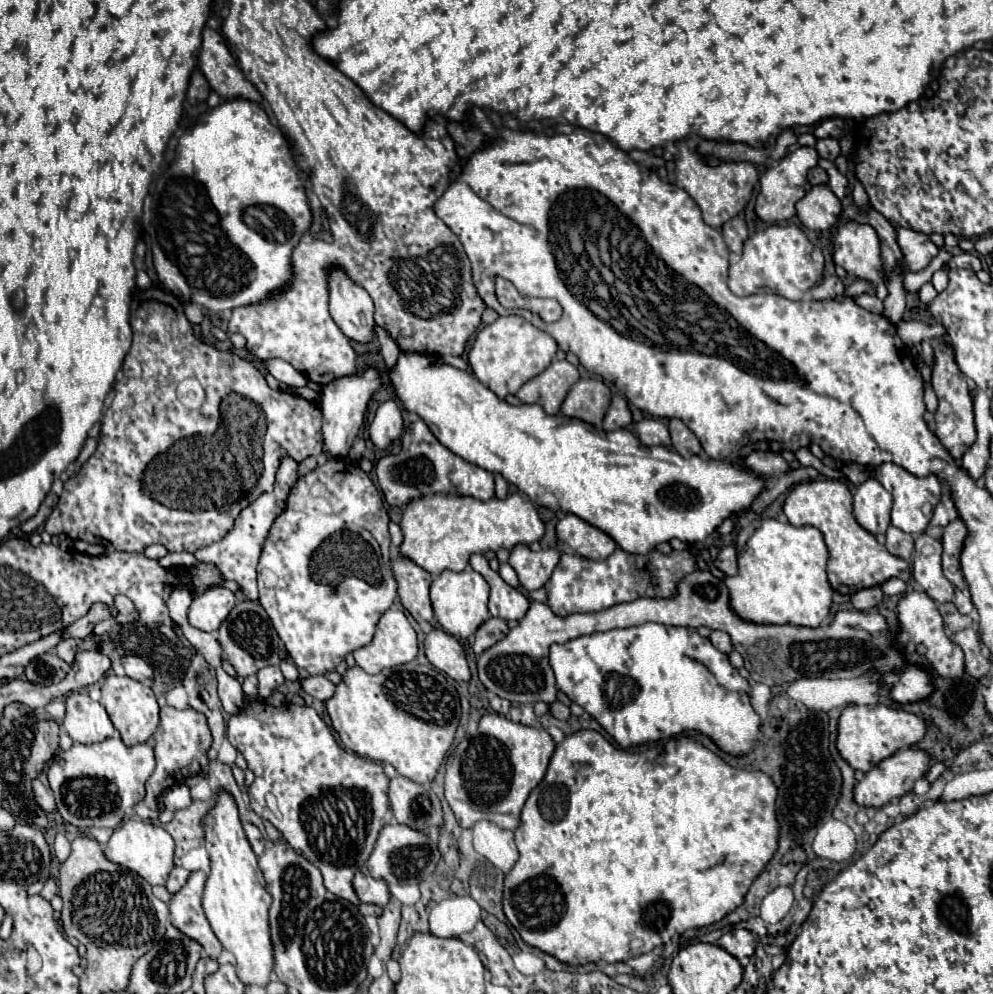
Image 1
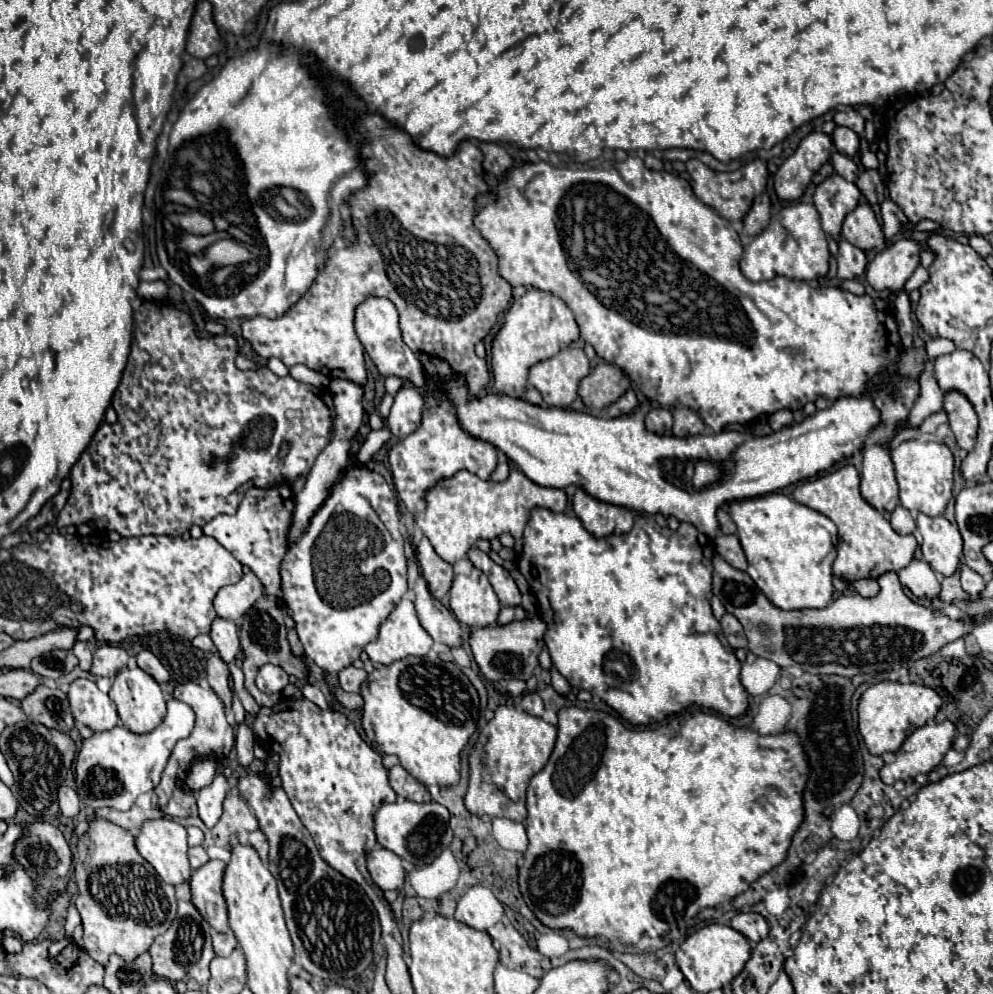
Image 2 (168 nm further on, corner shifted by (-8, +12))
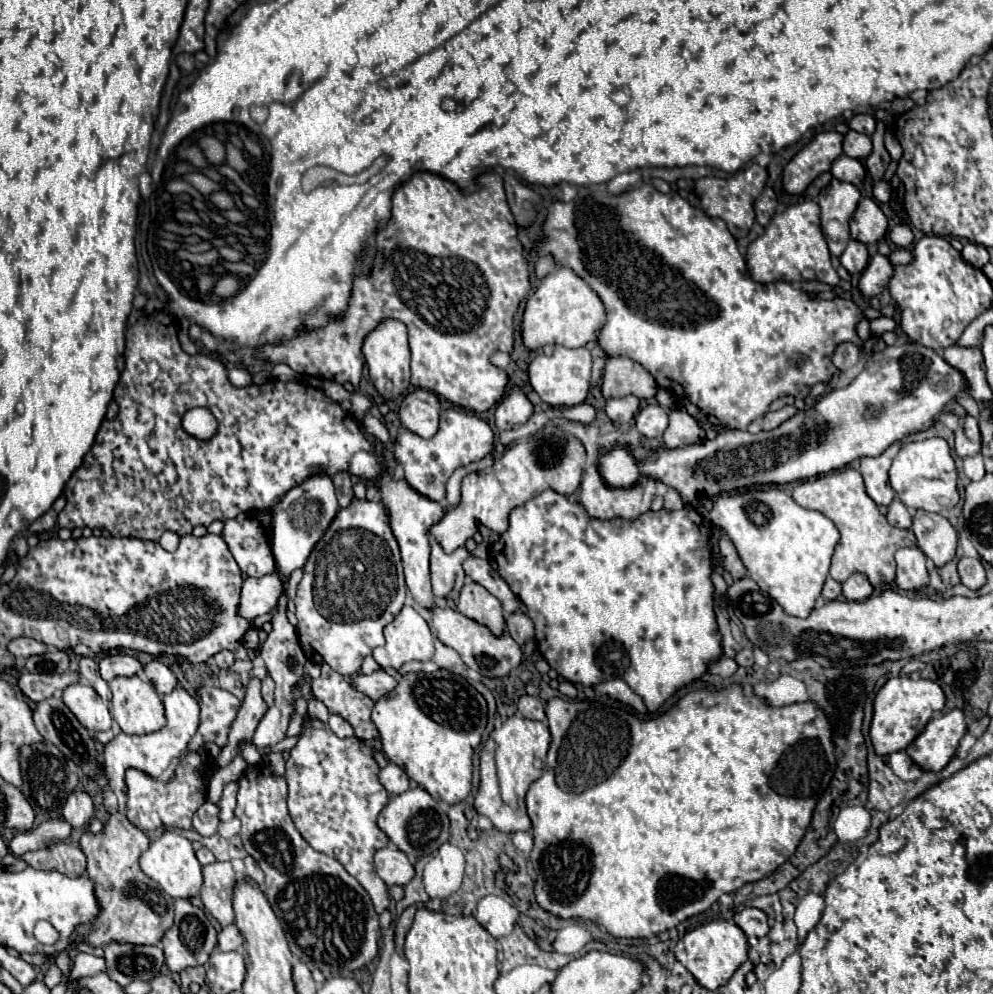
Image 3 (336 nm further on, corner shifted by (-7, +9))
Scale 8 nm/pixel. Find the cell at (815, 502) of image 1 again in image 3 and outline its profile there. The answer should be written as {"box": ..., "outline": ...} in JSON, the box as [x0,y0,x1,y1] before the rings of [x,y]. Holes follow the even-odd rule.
{"box":[793,468,915,588],"outline":[[[853,468],[799,482],[793,488],[793,500],[803,508],[815,508],[823,512],[839,528],[841,538],[835,546],[835,554],[831,560],[831,576],[837,582],[845,582],[849,574],[861,572],[869,578],[873,588],[889,584],[895,580],[895,552],[903,546],[915,544],[913,532],[899,530],[887,522],[887,518],[879,512],[877,504],[867,496],[861,474]]]}

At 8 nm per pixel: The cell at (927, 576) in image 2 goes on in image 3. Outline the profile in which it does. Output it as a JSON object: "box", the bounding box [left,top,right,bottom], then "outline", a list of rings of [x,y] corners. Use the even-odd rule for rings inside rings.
{"box":[895,546,927,590],"outline":[[[917,546],[899,548],[895,554],[897,562],[897,586],[903,590],[921,590],[927,580],[927,566],[925,566],[925,554]]]}

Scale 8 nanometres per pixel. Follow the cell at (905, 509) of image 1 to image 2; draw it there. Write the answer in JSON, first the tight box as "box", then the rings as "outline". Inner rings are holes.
{"box":[890,441,954,517],"outline":[[[906,441],[890,451],[896,481],[900,487],[900,505],[908,511],[924,513],[928,517],[938,517],[953,497],[954,485],[954,457],[948,447],[940,443],[920,443],[920,441]]]}

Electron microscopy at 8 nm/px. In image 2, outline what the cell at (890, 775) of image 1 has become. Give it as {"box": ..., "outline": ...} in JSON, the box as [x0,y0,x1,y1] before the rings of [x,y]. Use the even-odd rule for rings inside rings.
{"box":[880,721,954,785],"outline":[[[944,721],[944,723],[926,723],[924,727],[918,727],[902,743],[902,747],[894,753],[894,761],[882,767],[880,779],[886,785],[894,785],[896,781],[906,781],[906,779],[910,779],[910,777],[914,777],[918,773],[928,775],[932,769],[936,769],[942,763],[942,757],[952,747],[952,739],[954,739],[954,725],[950,721]]]}

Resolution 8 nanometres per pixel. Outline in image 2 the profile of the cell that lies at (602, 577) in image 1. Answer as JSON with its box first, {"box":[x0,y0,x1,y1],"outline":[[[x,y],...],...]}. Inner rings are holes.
{"box":[518,509,750,725],"outline":[[[548,509],[532,511],[532,519],[524,529],[524,553],[518,557],[518,569],[538,601],[538,615],[548,623],[544,641],[552,663],[572,687],[600,697],[606,695],[606,689],[630,693],[640,709],[640,719],[625,719],[633,725],[660,722],[690,705],[706,707],[726,717],[742,717],[748,711],[750,695],[740,683],[742,663],[736,659],[734,649],[726,647],[720,623],[710,609],[714,549],[706,541],[704,535],[700,541],[694,525],[680,523],[674,533],[656,525],[648,515],[638,517],[626,535],[594,539],[576,517]]]}

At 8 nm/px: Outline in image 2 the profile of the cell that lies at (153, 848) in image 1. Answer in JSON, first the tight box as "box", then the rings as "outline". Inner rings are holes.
{"box":[136,817,190,885],"outline":[[[170,817],[160,819],[146,819],[138,831],[136,837],[136,849],[138,853],[156,869],[156,873],[170,885],[178,885],[190,879],[190,865],[188,865],[188,843],[186,843],[186,827],[176,823]]]}

